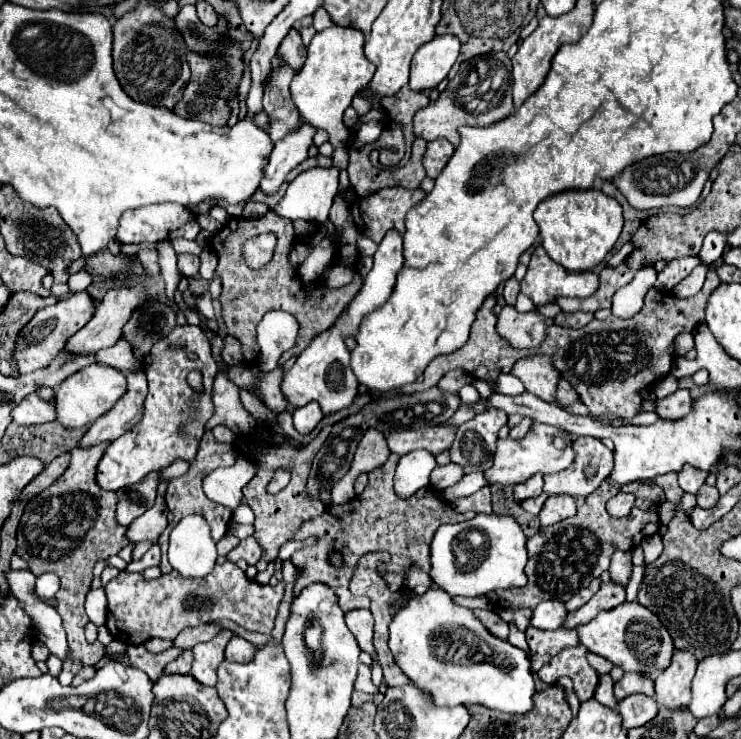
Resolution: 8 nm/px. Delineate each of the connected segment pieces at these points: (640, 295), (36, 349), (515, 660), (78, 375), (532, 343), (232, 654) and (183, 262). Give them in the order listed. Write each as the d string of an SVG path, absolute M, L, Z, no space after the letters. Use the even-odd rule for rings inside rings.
M652 265L642 267L628 285L624 285L616 291L616 295L612 299L612 313L622 319L634 317L642 309L644 297L654 287L656 279L658 279L658 271Z
M88 291L72 293L68 299L40 309L34 315L34 319L28 323L28 327L24 327L24 331L20 333L20 339L16 341L14 357L18 361L18 371L20 373L32 373L36 369L48 367L52 363L52 359L60 351L64 351L66 341L92 319L94 311L96 311L96 301L92 299L92 295Z
M430 587L424 595L416 595L414 603L396 613L390 623L388 645L410 681L432 693L440 707L478 703L504 713L528 713L534 709L536 681L528 655L512 643L496 639L470 609L454 605L440 587Z
M92 363L90 367L84 367L84 371L76 371L64 383L60 383L56 391L56 411L60 423L66 427L84 427L94 423L100 415L112 409L112 405L124 395L126 391L126 379L124 373L106 365Z
M504 305L502 313L498 315L496 331L504 339L508 339L512 347L526 349L540 347L540 343L546 339L546 331L550 325L554 325L554 319L546 319L538 311L520 313L516 311L516 307Z
M234 635L226 647L226 661L234 661L234 663L250 663L256 655L258 647L252 645L250 641Z
M190 253L178 255L178 269L180 269L182 275L188 275L188 277L198 275L198 271L200 271L200 259L196 255L190 255Z

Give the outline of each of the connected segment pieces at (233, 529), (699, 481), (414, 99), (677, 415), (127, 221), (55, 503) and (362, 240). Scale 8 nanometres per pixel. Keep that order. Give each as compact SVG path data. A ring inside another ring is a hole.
M234 519L230 521L230 527L228 527L228 533L232 533L234 537L238 537L238 539L246 539L246 537L250 537L252 533L254 533L254 527L252 525L240 525L240 523L236 523Z
M684 465L684 469L680 471L680 477L678 477L678 483L686 493L698 493L698 489L704 485L708 473L710 471L700 471L696 467Z
M408 85L400 89L400 93L396 93L394 97L388 97L382 101L382 107L386 109L388 118L391 123L398 123L404 129L404 141L406 141L406 149L410 149L412 141L414 141L413 118L424 105L428 103L428 97L422 93L412 91Z
M678 389L676 393L672 393L666 399L658 401L658 415L662 419L682 419L692 411L692 403L694 397L690 395L690 389Z
M160 203L152 207L140 207L136 211L126 211L120 219L118 239L122 243L158 243L176 237L196 239L200 233L200 223L188 207L174 203Z
M98 443L92 447L74 447L70 467L52 483L46 491L36 495L26 503L24 515L18 525L18 547L16 553L28 563L30 571L38 577L42 573L56 573L62 581L56 593L56 611L62 617L68 635L68 659L64 659L62 673L58 681L70 685L74 675L86 667L96 665L104 657L102 643L88 643L84 637L84 627L88 615L84 611L84 599L92 583L92 569L100 559L116 555L130 541L126 539L126 527L120 527L114 519L116 493L106 491L96 481L98 463L110 443Z
M360 235L360 237L358 237L357 246L362 256L373 256L378 248L376 243L364 235Z

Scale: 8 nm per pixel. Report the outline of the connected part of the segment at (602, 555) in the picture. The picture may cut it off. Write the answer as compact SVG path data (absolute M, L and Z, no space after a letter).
M604 481L590 495L578 497L578 513L574 517L542 527L534 537L528 539L528 583L520 589L500 589L488 593L486 597L494 605L510 609L534 609L536 603L546 599L568 601L572 595L576 595L576 591L580 591L580 587L588 587L594 577L600 577L608 569L614 551L630 551L638 547L644 537L654 535L660 529L658 515L642 511L638 507L632 507L628 517L610 517L606 511L606 503L610 497L614 497L614 493L618 493L618 489Z

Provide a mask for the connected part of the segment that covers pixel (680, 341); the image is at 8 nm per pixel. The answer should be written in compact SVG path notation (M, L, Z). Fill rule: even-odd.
M680 333L680 335L674 339L676 355L684 355L684 353L688 353L692 347L694 347L694 337L692 337L692 333Z

